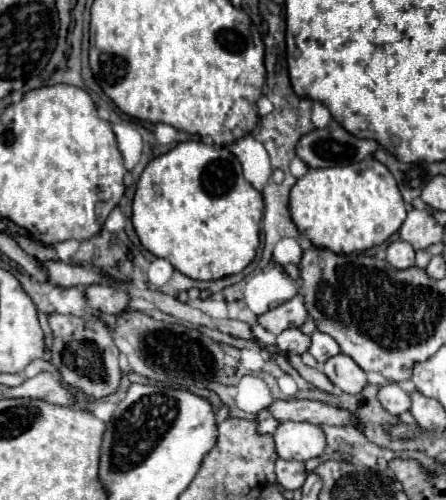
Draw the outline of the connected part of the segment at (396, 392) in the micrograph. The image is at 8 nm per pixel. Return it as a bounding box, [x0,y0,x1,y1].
[378,382,410,416]

